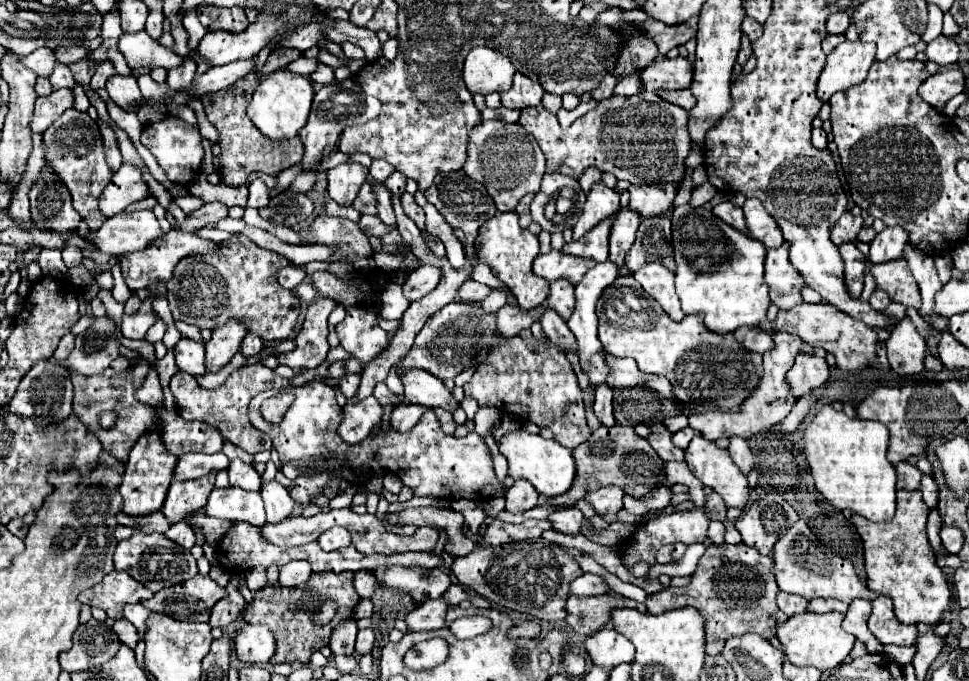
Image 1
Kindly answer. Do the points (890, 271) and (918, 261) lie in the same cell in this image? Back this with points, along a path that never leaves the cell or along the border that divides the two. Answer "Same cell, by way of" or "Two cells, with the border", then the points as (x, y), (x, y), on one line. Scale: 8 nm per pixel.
Two cells, with the border (904, 257), (909, 263), (909, 268), (920, 290), (922, 304), (918, 309)

